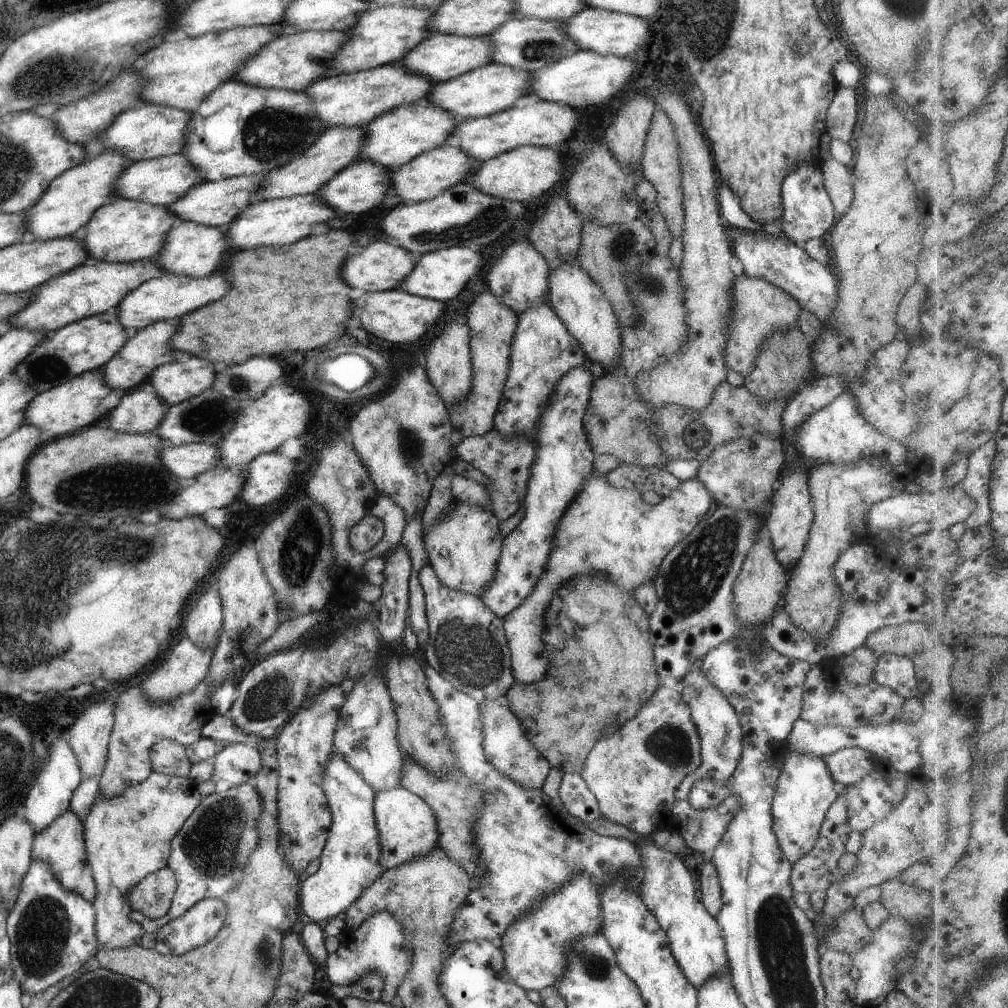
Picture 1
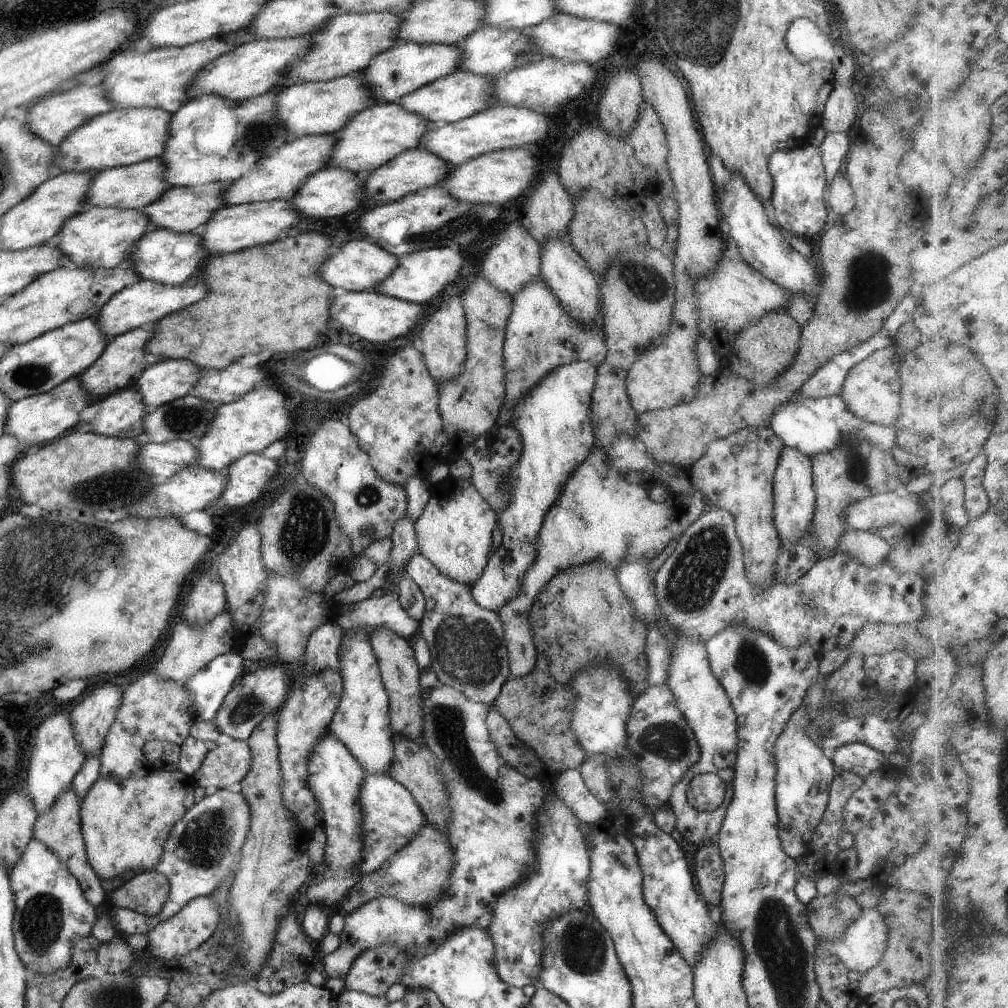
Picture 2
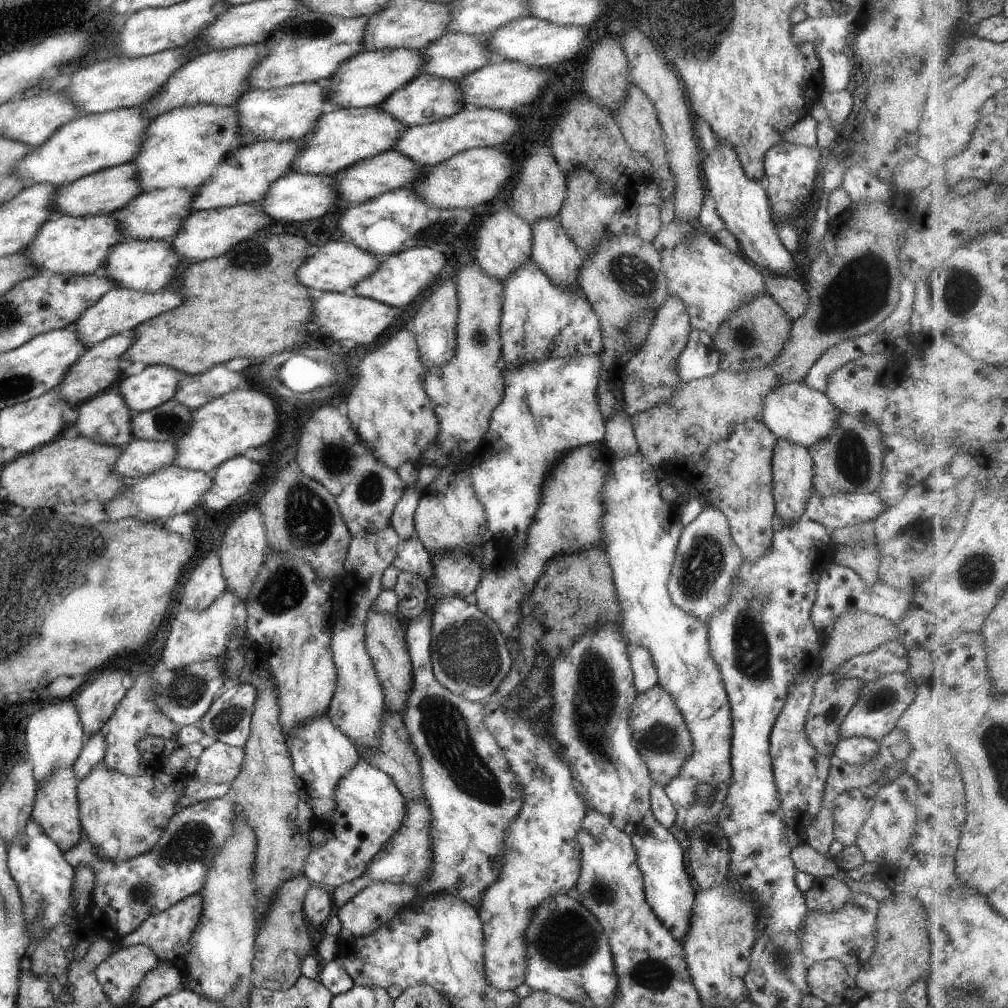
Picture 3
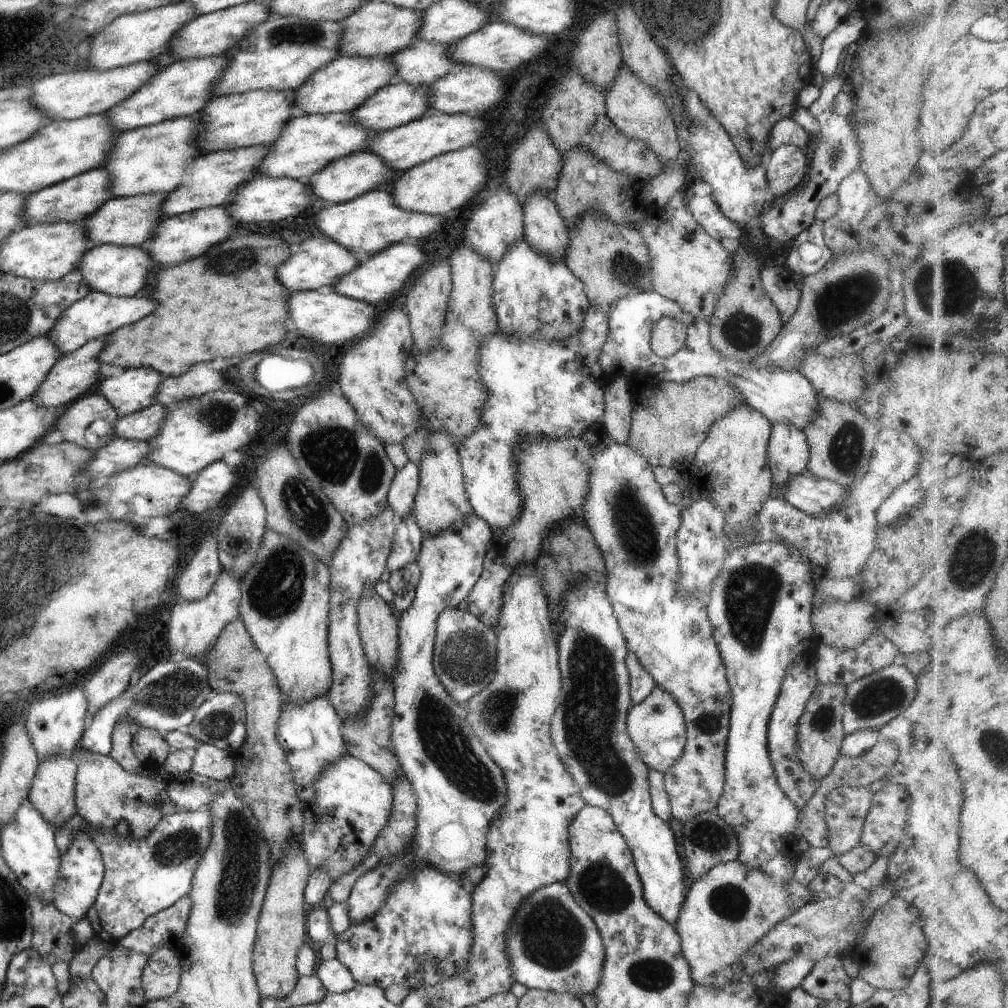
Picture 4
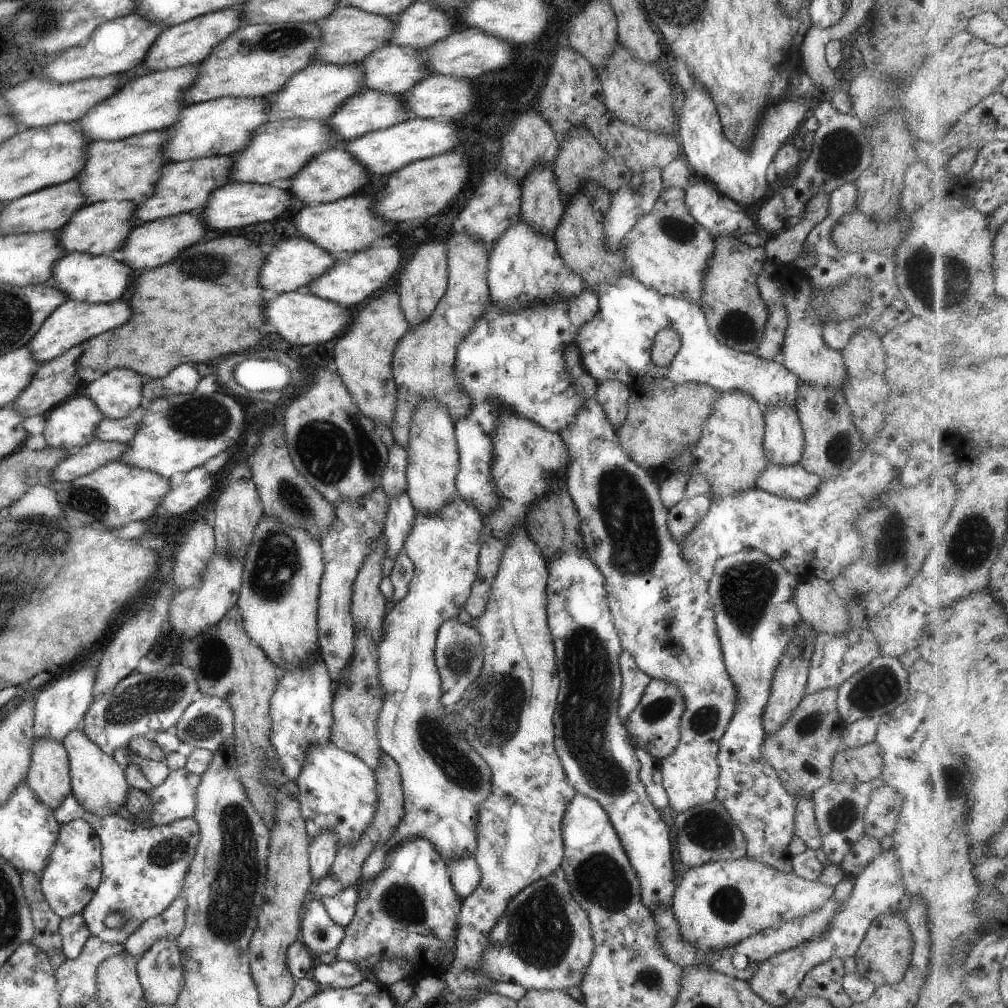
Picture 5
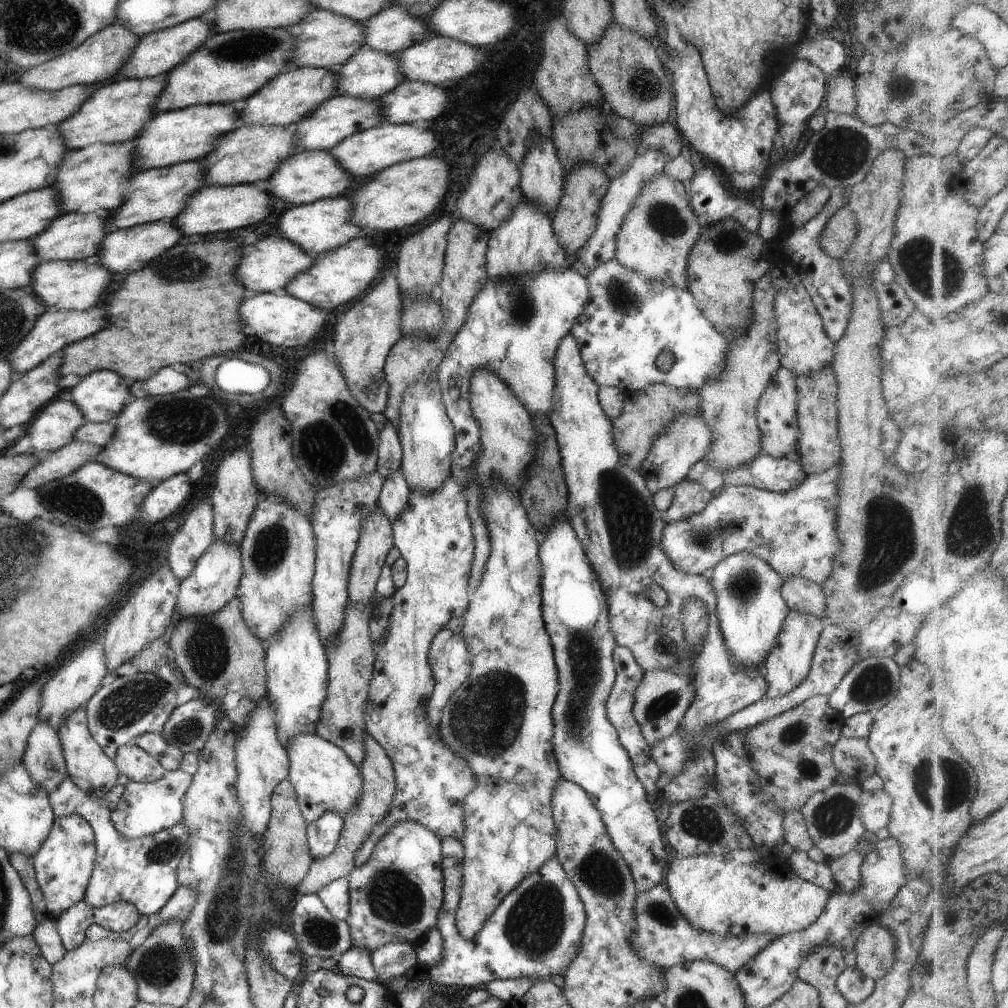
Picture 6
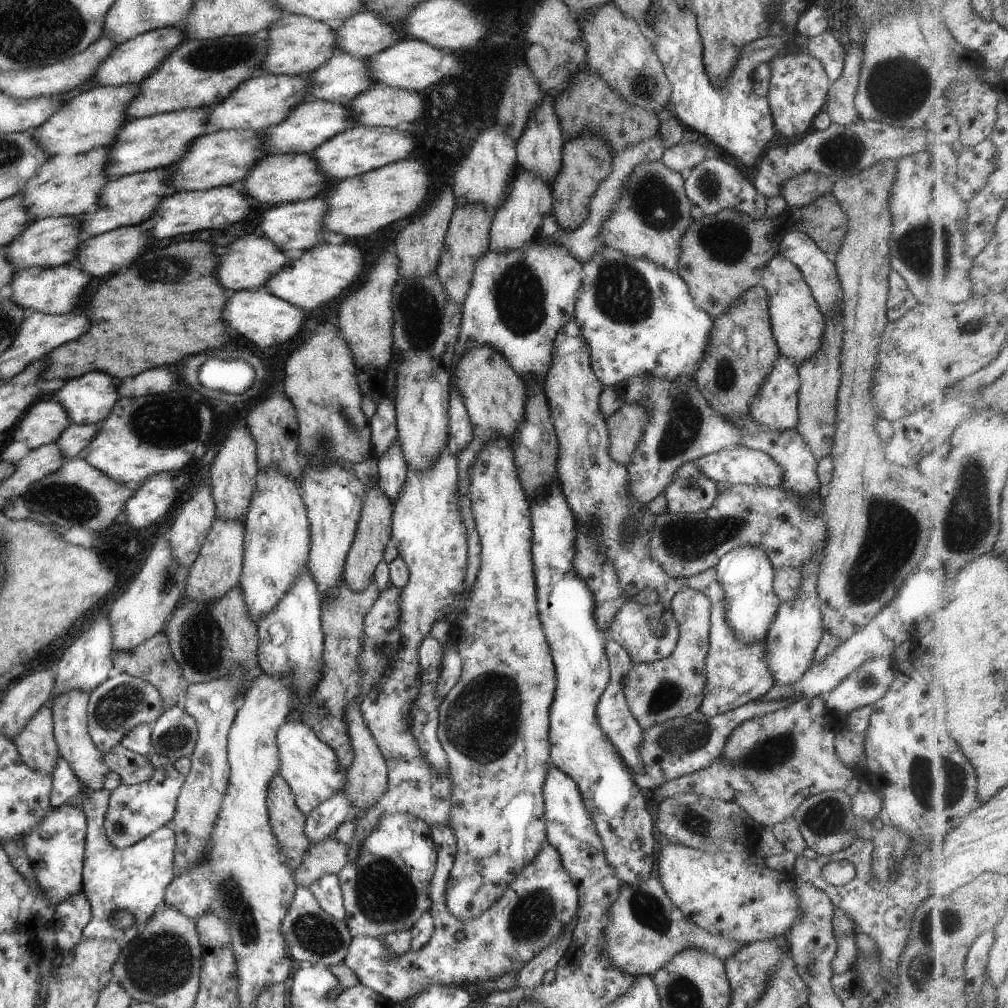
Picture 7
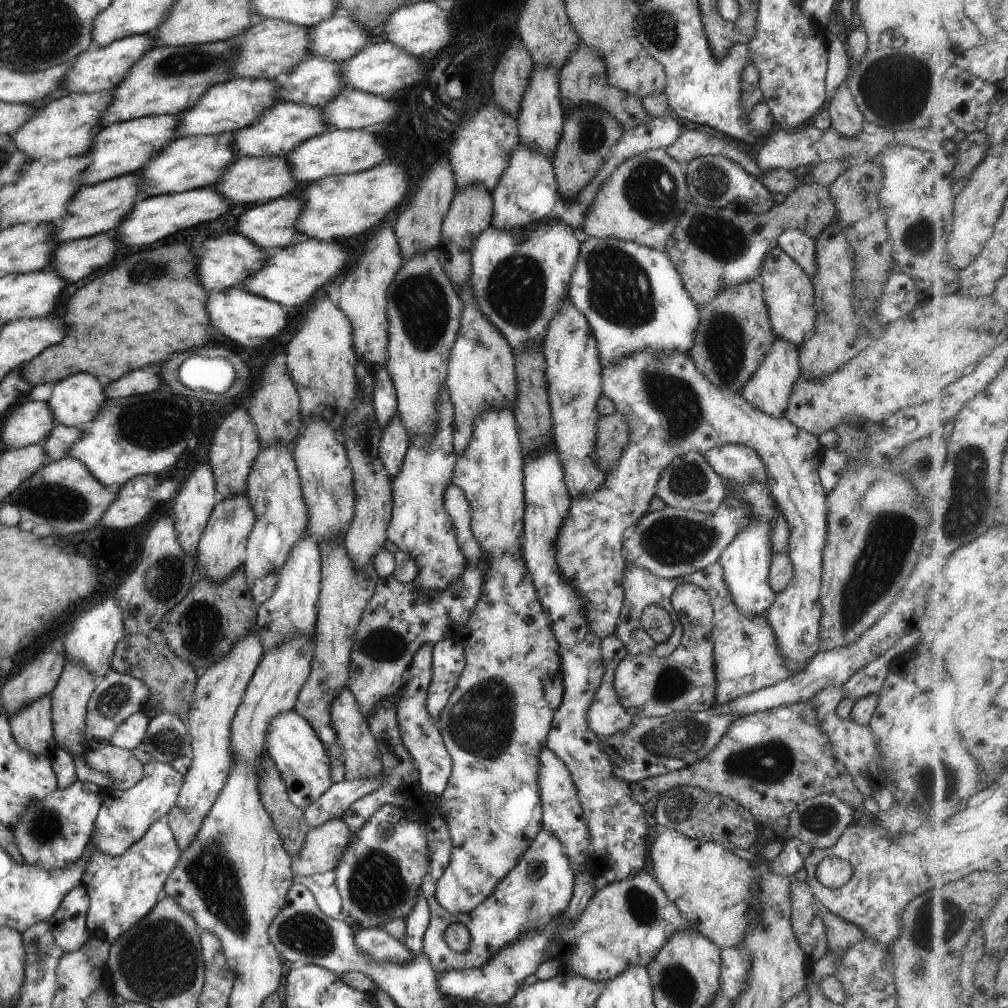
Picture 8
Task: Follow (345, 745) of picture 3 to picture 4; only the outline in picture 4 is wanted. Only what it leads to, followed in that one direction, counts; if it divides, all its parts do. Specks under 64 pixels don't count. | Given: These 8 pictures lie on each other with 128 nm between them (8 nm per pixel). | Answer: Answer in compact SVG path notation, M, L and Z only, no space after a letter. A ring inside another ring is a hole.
M327 695L316 696L303 702L303 704L291 704L282 702L275 738L283 749L285 760L289 764L292 774L292 784L295 786L297 798L308 801L313 798L311 782L327 764L339 760L347 750L343 742L341 732L342 720L335 714L335 709L329 704Z

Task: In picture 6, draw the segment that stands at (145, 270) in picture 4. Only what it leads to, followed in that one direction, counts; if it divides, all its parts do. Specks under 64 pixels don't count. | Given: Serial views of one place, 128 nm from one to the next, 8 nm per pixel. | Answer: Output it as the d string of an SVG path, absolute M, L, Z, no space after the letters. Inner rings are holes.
M69 260L69 261L46 261L41 262L33 274L31 283L25 287L45 309L56 309L65 311L81 311L97 302L101 292L105 290L110 281L110 273L93 260Z

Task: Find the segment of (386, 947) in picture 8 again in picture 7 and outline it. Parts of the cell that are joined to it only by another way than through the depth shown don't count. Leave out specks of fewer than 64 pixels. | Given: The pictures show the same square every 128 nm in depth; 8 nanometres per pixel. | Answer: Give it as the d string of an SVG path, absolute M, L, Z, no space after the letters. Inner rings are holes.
M443 824L430 826L429 836L435 844L436 859L429 881L433 932L427 944L417 952L409 949L403 956L395 958L379 938L360 936L350 940L347 954L341 960L341 964L355 974L356 981L393 1003L411 998L431 984L465 988L477 980L485 982L505 972L517 972L531 962L537 952L551 944L565 924L575 920L579 908L577 889L571 877L562 867L555 848L545 842L535 858L513 877L511 884L507 884L503 894L485 912L459 922L449 914L444 894L445 880L455 860L455 838L448 825ZM459 930L464 932L464 938L457 940L454 934Z

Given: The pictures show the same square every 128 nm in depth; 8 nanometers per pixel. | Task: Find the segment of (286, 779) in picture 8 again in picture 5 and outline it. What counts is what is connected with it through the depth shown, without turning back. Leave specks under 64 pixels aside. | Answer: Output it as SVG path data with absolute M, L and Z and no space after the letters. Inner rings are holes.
M311 744L307 748L303 766L294 784L298 790L300 815L305 822L305 834L308 844L315 838L321 828L335 832L337 836L337 849L345 844L355 844L359 836L371 824L377 804L375 792L375 776L372 770L353 753L338 749L333 745L321 746Z

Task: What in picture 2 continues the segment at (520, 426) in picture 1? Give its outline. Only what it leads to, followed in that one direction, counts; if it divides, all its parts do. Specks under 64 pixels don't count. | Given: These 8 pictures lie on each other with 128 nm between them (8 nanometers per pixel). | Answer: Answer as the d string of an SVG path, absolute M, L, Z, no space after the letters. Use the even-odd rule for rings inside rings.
M542 279L527 282L511 299L511 314L505 325L505 340L502 356L504 368L505 400L499 408L496 423L508 426L511 422L511 408L515 401L521 400L535 384L547 376L551 370L568 362L587 361L595 368L605 358L606 346L601 322L597 324L579 324L563 312L559 300L547 288Z

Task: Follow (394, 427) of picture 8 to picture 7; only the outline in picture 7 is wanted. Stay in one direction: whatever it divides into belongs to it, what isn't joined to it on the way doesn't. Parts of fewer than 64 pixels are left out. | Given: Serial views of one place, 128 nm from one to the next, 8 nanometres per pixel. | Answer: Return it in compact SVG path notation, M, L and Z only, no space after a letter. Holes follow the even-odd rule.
M395 442L389 446L387 452L383 452L385 456L381 456L374 464L377 466L377 484L381 488L381 492L389 498L391 502L397 498L399 488L405 482L405 473L407 472L405 460L399 442Z

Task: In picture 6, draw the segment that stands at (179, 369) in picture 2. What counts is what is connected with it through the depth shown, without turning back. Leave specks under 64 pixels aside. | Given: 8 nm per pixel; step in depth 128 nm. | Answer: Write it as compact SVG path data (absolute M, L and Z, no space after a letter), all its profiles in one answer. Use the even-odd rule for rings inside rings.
M108 369L94 371L81 382L64 391L67 398L89 423L105 423L119 415L121 408L132 400L130 379L123 379Z

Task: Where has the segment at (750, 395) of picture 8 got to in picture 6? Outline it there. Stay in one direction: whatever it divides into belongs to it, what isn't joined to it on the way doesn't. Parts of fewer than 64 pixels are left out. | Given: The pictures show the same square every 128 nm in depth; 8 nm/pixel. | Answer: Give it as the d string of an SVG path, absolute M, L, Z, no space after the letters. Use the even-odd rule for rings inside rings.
M780 368L771 376L771 380L758 399L756 422L760 431L761 451L773 457L785 457L796 450L798 426L796 418L796 382L795 376L785 368Z

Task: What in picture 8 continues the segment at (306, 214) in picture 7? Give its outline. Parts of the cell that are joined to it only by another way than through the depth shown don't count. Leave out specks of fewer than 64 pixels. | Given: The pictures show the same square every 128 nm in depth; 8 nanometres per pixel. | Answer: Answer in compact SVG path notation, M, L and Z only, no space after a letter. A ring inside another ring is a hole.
M283 196L244 206L245 210L235 220L235 230L263 250L287 248L292 245L293 235L297 232L293 224L301 212L301 204L302 200Z

